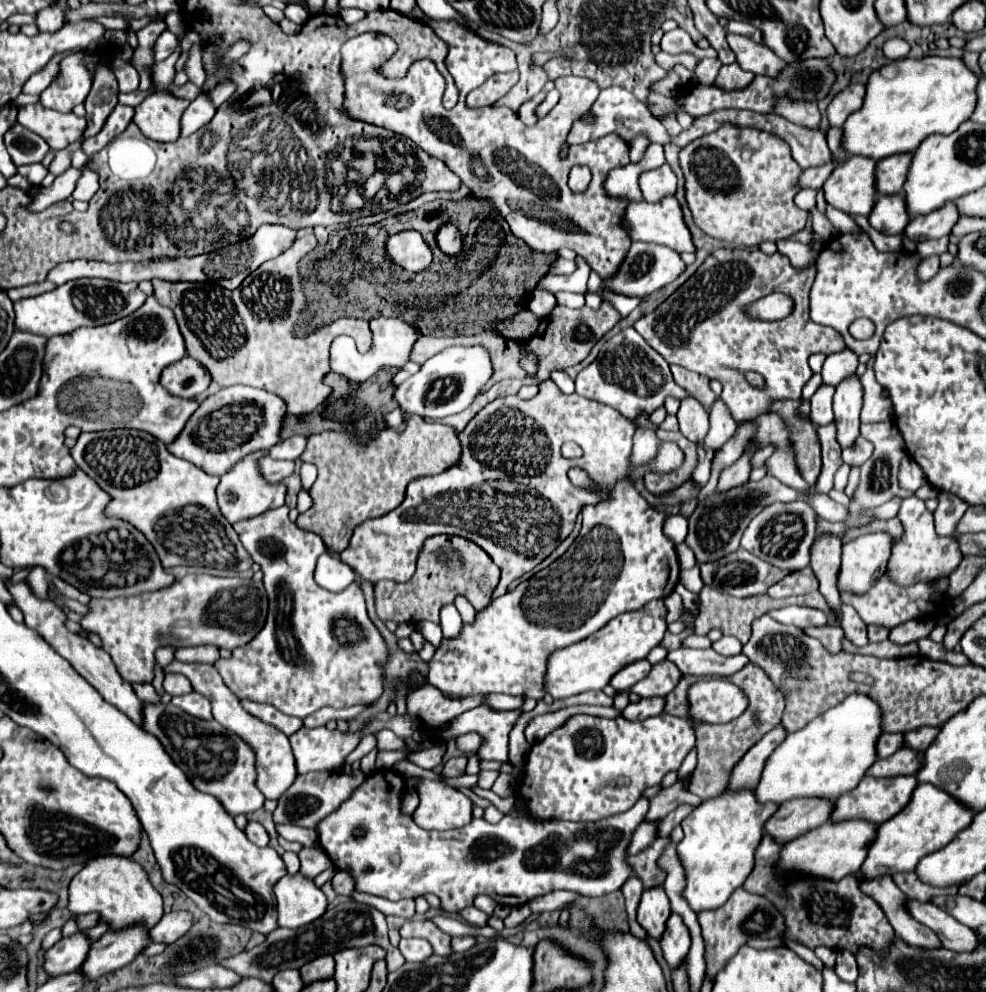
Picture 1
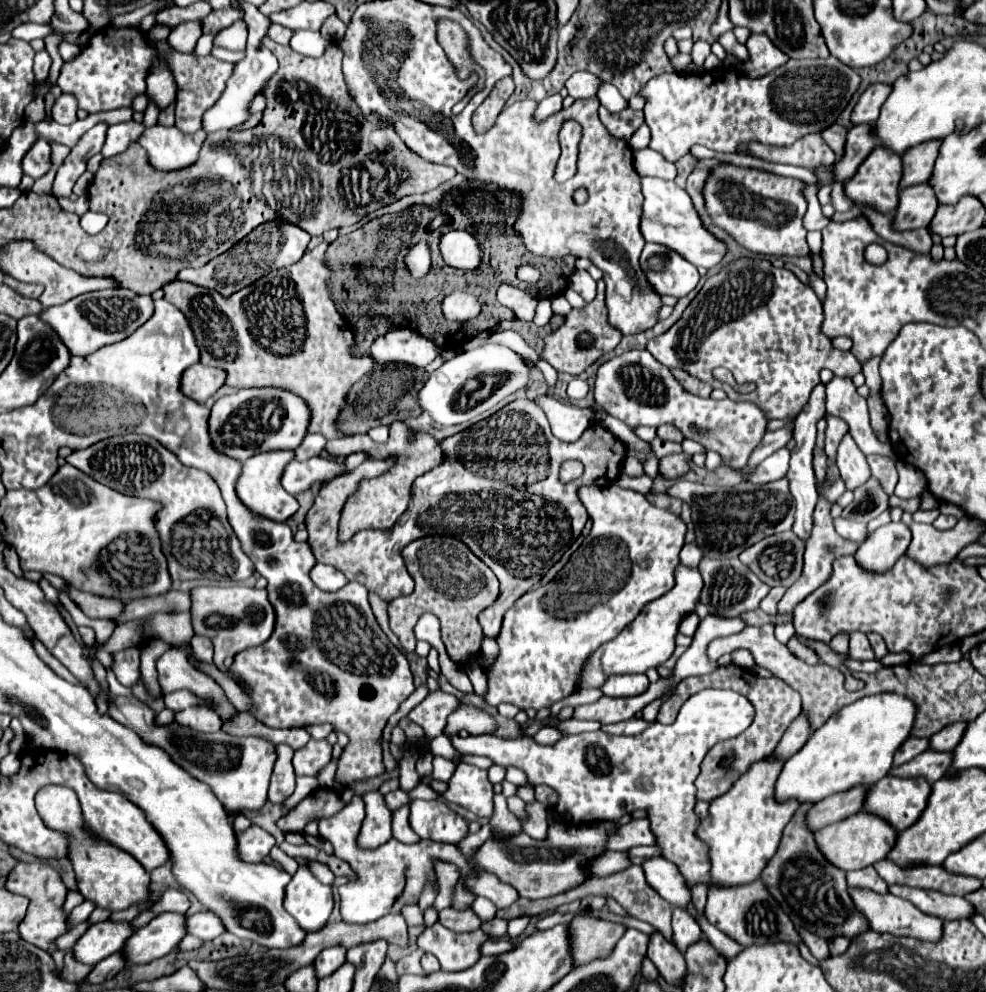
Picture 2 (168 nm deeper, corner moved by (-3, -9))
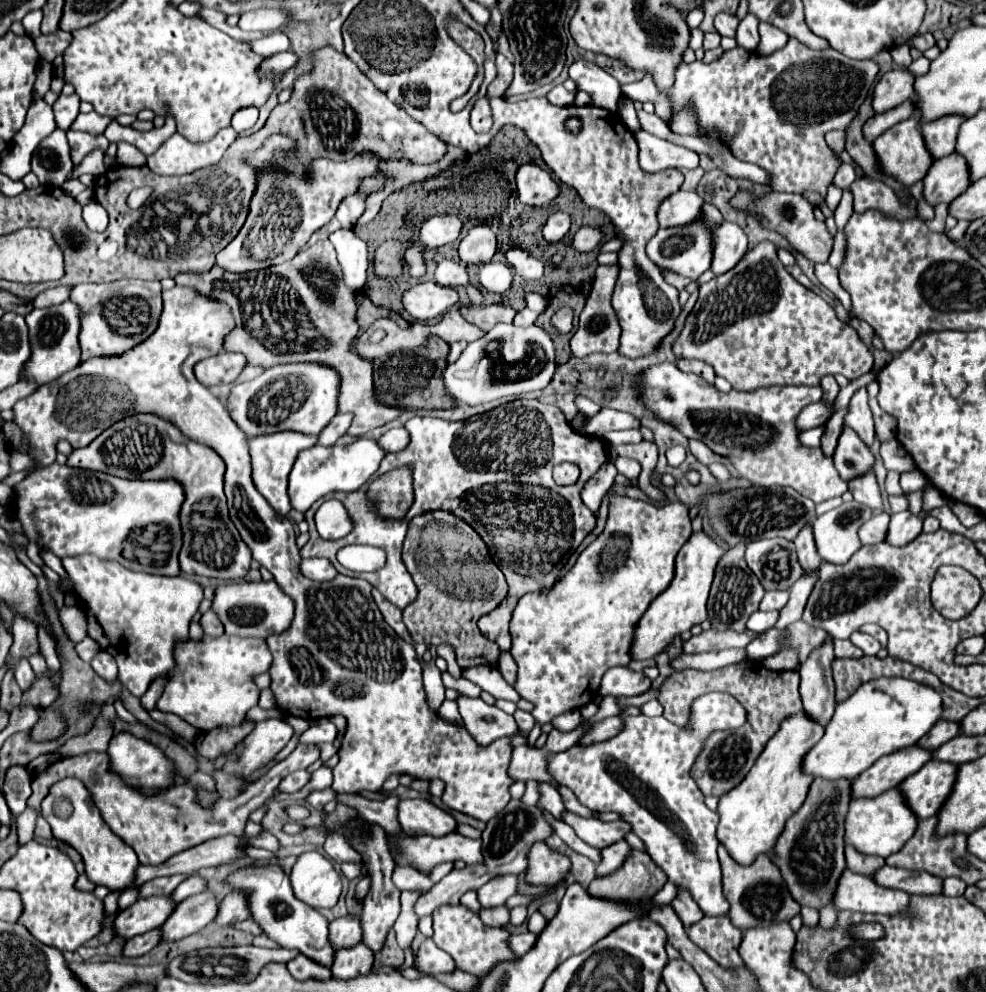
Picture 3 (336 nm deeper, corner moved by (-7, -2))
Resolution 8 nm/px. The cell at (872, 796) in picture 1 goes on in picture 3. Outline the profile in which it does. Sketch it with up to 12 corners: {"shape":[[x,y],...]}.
{"shape":[[930,761],[898,791],[918,819],[952,791],[952,763]]}

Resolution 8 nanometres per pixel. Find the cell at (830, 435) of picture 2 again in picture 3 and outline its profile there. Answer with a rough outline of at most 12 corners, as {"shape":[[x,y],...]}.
{"shape":[[846,425],[832,459],[844,481],[874,465],[870,449]]}

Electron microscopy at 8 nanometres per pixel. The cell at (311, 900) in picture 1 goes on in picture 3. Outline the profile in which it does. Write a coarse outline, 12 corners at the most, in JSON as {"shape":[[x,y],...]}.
{"shape":[[302,853],[294,895],[314,909],[338,903],[342,883],[330,859]]}

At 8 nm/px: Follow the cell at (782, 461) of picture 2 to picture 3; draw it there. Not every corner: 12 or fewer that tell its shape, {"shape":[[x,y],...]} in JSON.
{"shape":[[824,427],[808,429],[798,437],[804,447],[818,447]]}

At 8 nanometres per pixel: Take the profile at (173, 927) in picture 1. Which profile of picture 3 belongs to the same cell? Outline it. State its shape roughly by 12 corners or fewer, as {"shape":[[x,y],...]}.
{"shape":[[230,893],[220,901],[214,923],[230,925],[250,917],[246,897]]}

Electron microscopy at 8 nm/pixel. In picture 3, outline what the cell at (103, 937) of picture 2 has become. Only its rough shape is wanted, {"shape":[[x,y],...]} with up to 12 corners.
{"shape":[[168,895],[138,899],[116,915],[114,935],[160,927],[176,905]]}

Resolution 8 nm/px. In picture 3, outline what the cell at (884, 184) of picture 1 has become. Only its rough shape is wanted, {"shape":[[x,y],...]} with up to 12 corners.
{"shape":[[948,115],[926,123],[922,137],[932,159],[954,151],[964,117]]}

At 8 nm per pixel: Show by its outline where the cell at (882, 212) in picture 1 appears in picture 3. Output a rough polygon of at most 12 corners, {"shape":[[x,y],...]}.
{"shape":[[956,153],[932,163],[922,181],[928,205],[952,203],[970,185]]}

